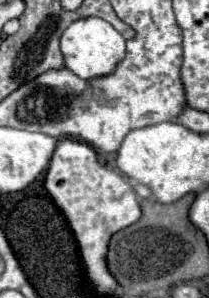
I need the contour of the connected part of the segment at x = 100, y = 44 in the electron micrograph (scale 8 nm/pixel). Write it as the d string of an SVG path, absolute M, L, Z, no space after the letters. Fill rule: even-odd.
M87 17L73 21L63 37L61 37L61 53L65 59L65 67L73 71L81 79L93 79L93 77L105 77L113 73L113 69L123 61L125 57L125 39L123 35L111 27L107 21L99 17Z

